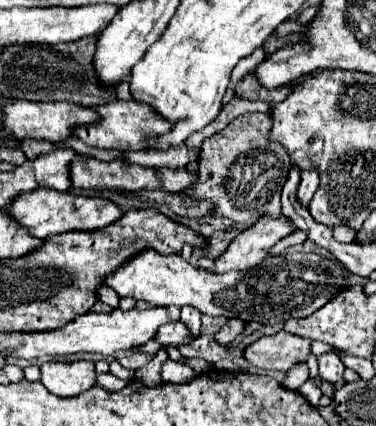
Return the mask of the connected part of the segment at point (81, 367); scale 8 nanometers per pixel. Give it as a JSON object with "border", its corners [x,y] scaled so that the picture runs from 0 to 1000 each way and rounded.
{"border":[[[133,847],[112,862],[112,904],[154,932],[202,932],[234,918],[255,899],[255,871],[245,847],[154,852]]]}

